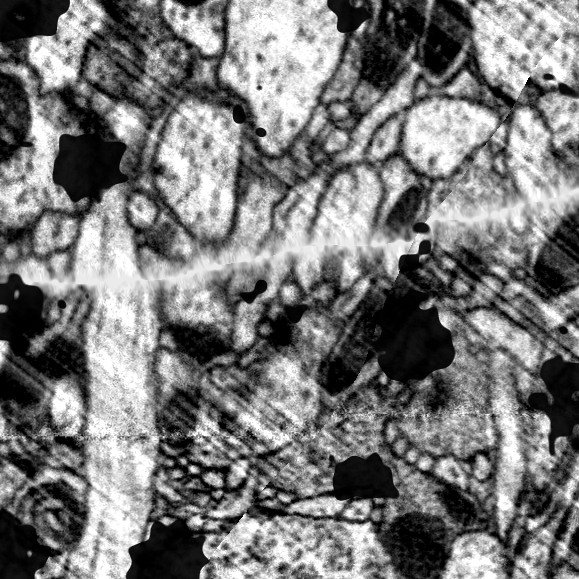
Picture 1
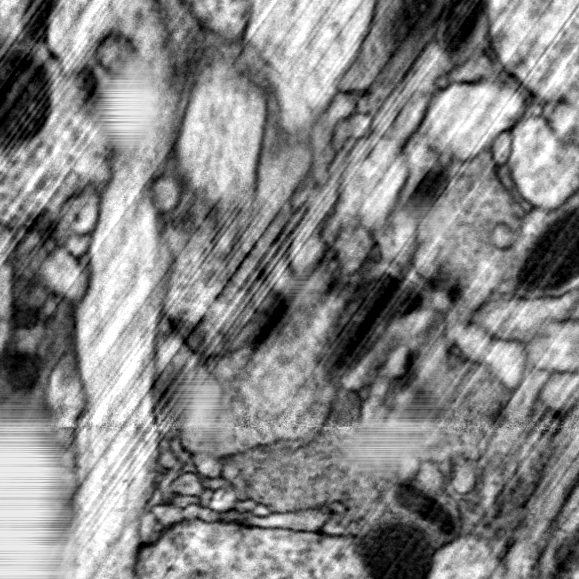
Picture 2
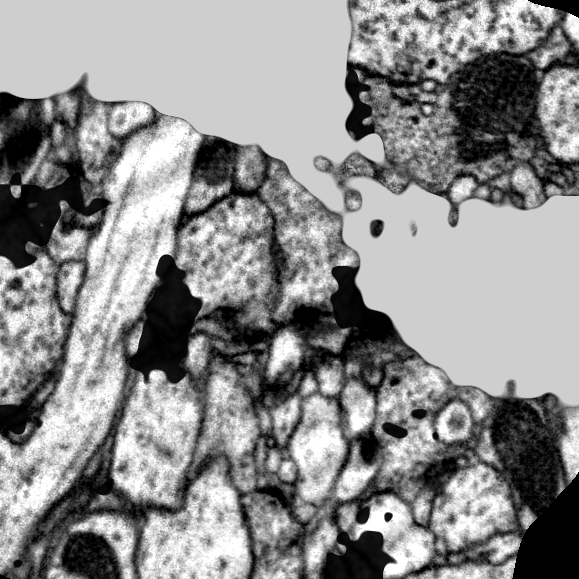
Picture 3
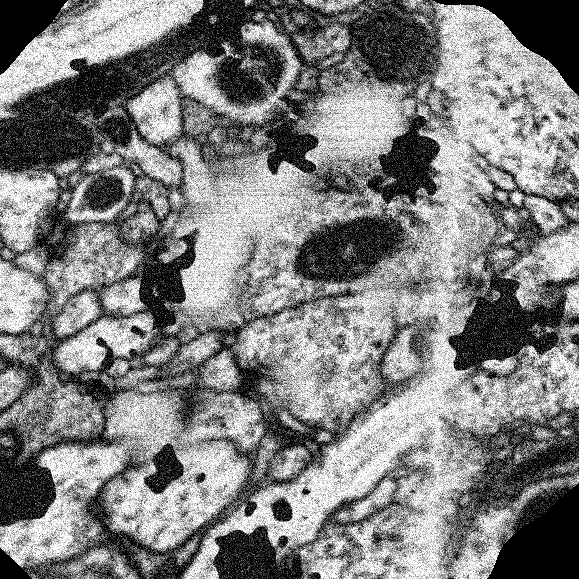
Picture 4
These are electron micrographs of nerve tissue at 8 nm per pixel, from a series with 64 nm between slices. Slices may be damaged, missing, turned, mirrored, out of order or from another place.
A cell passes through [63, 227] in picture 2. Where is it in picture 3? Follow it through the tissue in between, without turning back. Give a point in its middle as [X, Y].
[70, 277]

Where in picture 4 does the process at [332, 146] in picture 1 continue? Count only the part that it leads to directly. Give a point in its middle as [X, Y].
[119, 365]

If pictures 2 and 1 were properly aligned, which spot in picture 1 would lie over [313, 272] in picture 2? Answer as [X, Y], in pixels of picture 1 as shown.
[317, 280]

